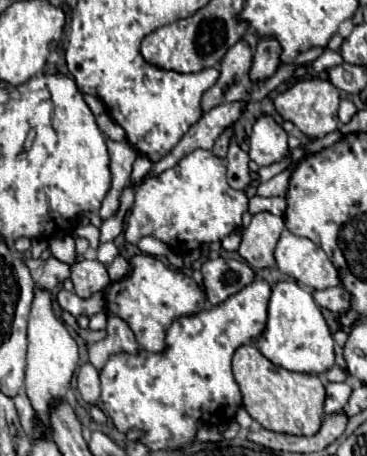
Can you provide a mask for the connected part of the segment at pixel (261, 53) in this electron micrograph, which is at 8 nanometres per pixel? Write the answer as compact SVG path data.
M261 39L257 43L255 55L253 55L253 65L249 69L249 81L263 83L263 81L271 79L281 63L279 53L281 53L281 47L275 39Z

